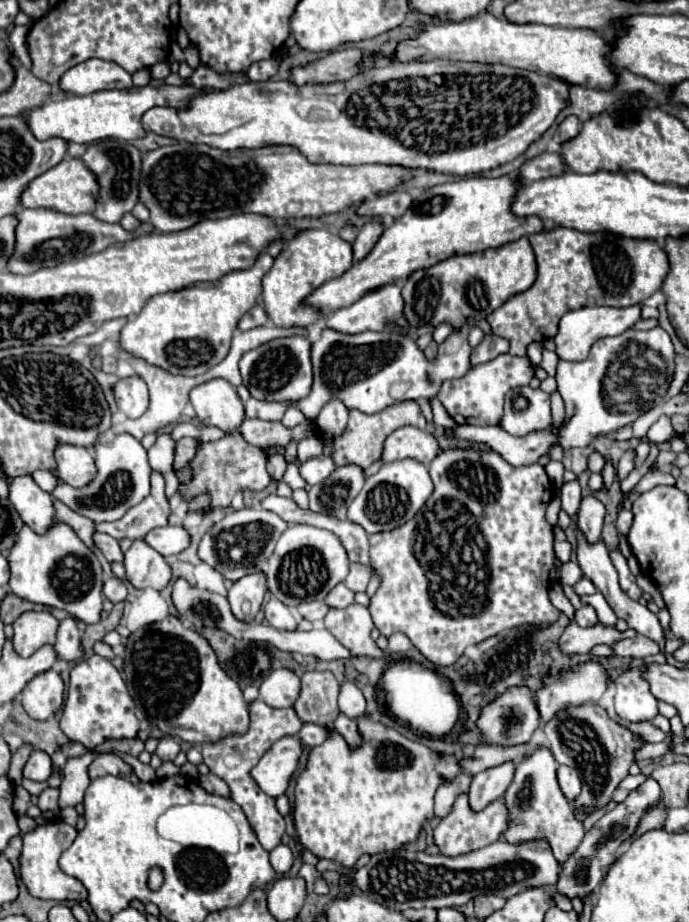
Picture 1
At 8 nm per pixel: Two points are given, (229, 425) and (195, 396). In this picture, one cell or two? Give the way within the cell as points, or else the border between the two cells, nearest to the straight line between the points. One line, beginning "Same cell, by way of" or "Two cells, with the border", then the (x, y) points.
Same cell, by way of (216, 407)

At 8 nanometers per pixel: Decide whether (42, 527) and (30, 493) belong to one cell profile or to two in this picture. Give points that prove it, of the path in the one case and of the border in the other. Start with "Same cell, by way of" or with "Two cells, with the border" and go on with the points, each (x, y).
Same cell, by way of (32, 507)

